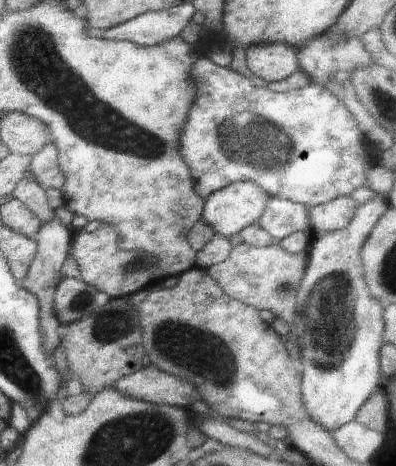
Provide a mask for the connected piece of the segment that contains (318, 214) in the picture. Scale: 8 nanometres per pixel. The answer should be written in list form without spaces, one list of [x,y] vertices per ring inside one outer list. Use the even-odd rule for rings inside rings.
[[[336,196],[327,202],[308,208],[309,224],[313,237],[343,228],[353,218],[359,206],[350,196]]]

